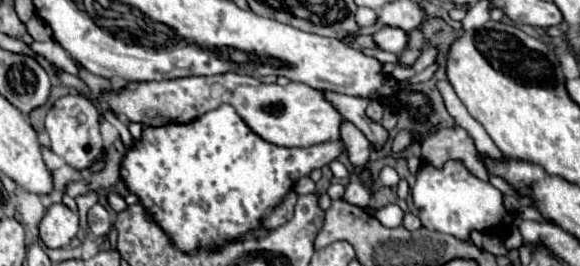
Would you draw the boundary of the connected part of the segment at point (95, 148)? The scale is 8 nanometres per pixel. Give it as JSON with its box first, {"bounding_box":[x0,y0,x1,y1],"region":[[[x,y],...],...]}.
{"bounding_box":[45,94,105,170],"region":[[[81,94],[61,96],[49,110],[49,114],[45,118],[45,128],[47,128],[49,140],[51,140],[51,150],[77,170],[85,170],[95,158],[99,158],[103,154],[105,144],[103,144],[101,132],[99,132],[99,110],[89,98],[85,98]]]}

